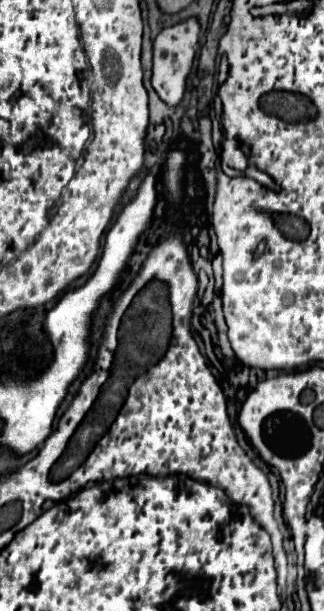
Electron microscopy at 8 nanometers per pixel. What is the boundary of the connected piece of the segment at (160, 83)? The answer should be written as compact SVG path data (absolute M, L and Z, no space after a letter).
M198 17L184 19L172 27L164 27L158 37L154 39L154 67L152 67L152 87L160 95L162 101L168 105L178 105L178 101L184 95L184 85L186 77L190 73L192 61L196 56L199 37L201 33L200 21Z

